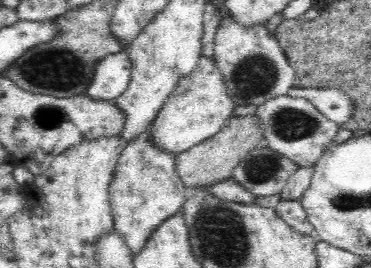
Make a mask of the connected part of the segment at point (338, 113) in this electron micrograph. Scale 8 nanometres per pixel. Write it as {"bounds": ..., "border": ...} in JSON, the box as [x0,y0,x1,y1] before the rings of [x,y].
{"bounds":[288,88,353,126],"border":[[[292,88],[288,92],[290,97],[301,97],[315,105],[332,123],[341,126],[346,123],[353,112],[352,102],[349,97],[339,89],[312,89]]]}

